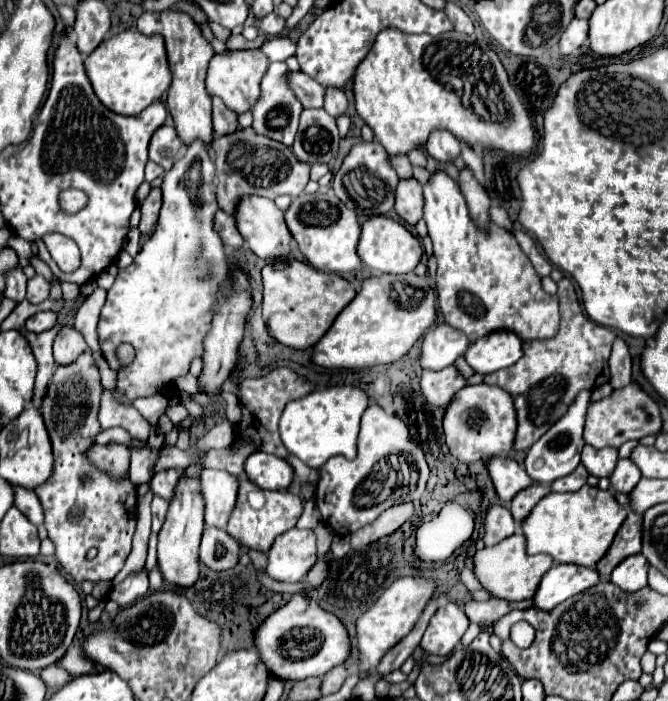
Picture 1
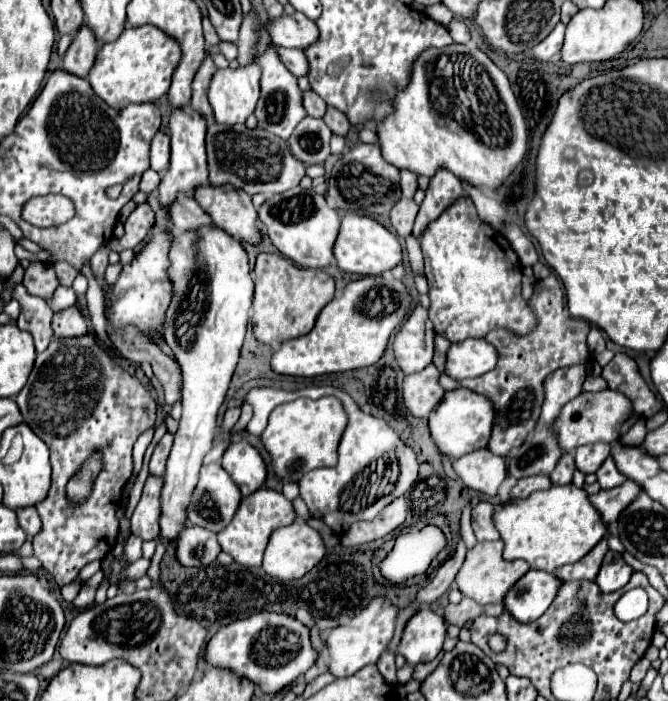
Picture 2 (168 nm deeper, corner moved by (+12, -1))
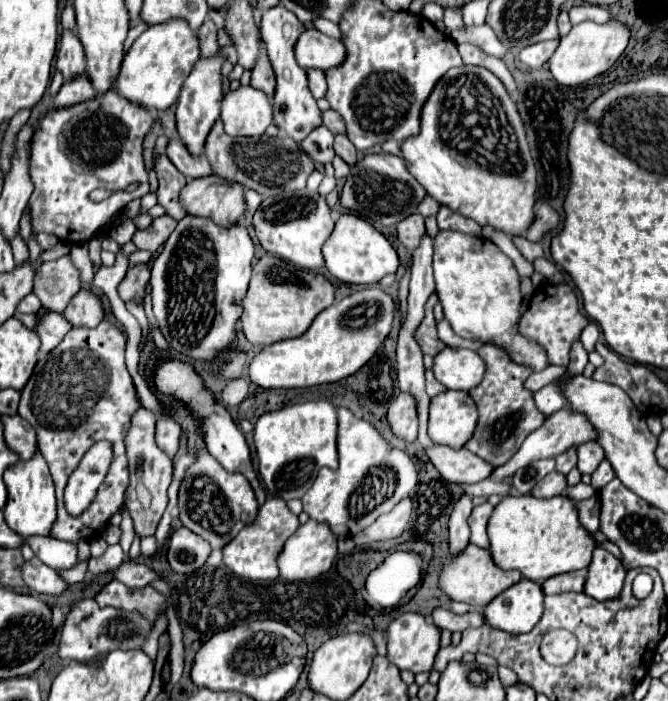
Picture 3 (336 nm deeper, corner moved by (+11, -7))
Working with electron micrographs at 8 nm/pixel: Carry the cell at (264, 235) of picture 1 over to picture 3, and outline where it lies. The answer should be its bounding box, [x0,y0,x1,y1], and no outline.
[181,174,245,228]

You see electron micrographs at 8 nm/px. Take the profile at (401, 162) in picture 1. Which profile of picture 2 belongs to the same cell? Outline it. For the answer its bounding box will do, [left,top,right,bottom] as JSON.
[400,170,418,198]

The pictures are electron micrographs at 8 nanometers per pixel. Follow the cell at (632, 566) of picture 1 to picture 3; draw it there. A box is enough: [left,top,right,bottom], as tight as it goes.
[585,546,627,600]

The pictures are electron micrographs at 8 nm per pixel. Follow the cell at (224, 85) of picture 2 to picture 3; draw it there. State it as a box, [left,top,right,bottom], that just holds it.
[221,86,271,136]

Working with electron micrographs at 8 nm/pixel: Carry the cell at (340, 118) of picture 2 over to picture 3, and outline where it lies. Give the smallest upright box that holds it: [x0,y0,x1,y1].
[335,134,357,164]

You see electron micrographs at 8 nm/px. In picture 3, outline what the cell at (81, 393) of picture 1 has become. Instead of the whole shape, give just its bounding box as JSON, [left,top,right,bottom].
[19,320,139,544]

